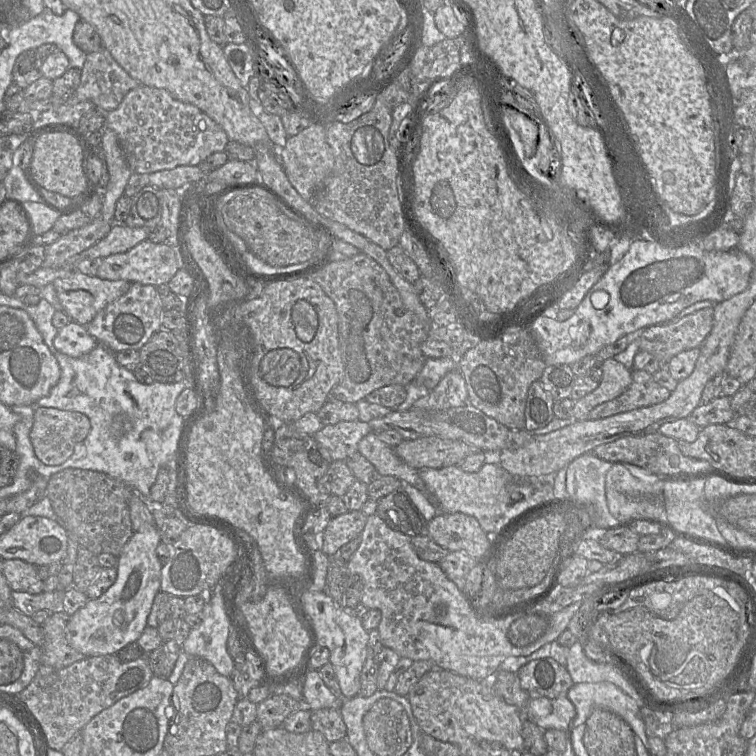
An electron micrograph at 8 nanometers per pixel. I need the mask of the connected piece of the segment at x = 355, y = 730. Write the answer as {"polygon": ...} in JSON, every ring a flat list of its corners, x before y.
{"polygon":[[378,689,369,697,356,695,353,698,343,700,340,704,339,711,347,729,346,739,353,749,355,745,361,746,363,744,362,738,366,740,363,717,371,706,381,698,394,700,394,698,387,696,387,690]]}

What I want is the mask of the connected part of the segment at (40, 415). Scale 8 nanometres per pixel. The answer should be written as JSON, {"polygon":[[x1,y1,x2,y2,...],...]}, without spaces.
{"polygon":[[35,407,30,439,37,458,45,465,56,466,64,463,73,454,75,446,87,437,90,429,90,420,83,413]]}

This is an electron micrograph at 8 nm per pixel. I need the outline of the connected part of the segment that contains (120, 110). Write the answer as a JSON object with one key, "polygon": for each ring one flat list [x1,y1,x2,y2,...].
{"polygon":[[140,85,129,91,120,105,105,114,105,127,113,130,131,173,150,174,177,166,201,164,211,154,224,151,229,138,223,128,196,106,175,99,168,91]]}

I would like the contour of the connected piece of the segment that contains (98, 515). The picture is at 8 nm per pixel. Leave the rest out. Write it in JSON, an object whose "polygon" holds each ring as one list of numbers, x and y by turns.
{"polygon":[[68,468,50,477,45,496,50,500,57,520,65,528,67,534,75,536,79,545,97,556,101,553,110,553,118,557,134,533,129,511,129,500,134,494,139,494,136,489,104,473]]}

